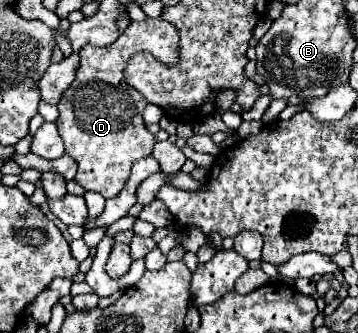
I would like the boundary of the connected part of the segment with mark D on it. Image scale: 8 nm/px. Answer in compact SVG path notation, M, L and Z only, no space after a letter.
M163 19L133 21L127 31L109 47L87 45L79 51L81 65L73 85L59 99L57 129L65 141L65 153L71 155L79 169L75 181L85 191L97 191L105 199L119 195L127 183L127 175L137 159L151 155L157 143L155 135L143 121L147 99L127 85L123 71L129 59L137 53L149 53L157 61L175 67L179 63L179 35L177 29Z

